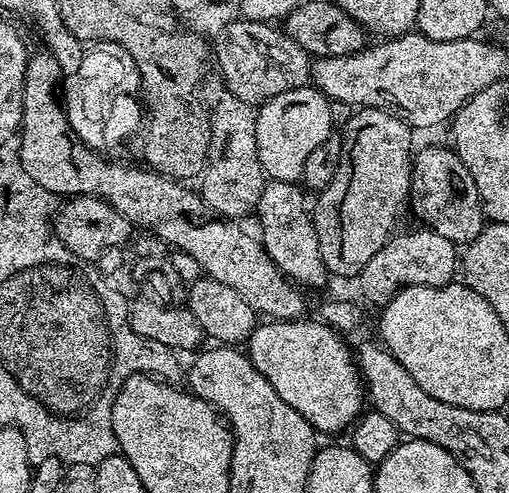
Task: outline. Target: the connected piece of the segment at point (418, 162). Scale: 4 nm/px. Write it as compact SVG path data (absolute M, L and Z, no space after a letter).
M422 147L413 152L408 207L414 210L416 218L426 222L423 224L429 230L440 233L440 237L462 249L480 237L488 220L482 212L480 193L476 181L472 181L472 173L468 173L458 152L446 147Z

